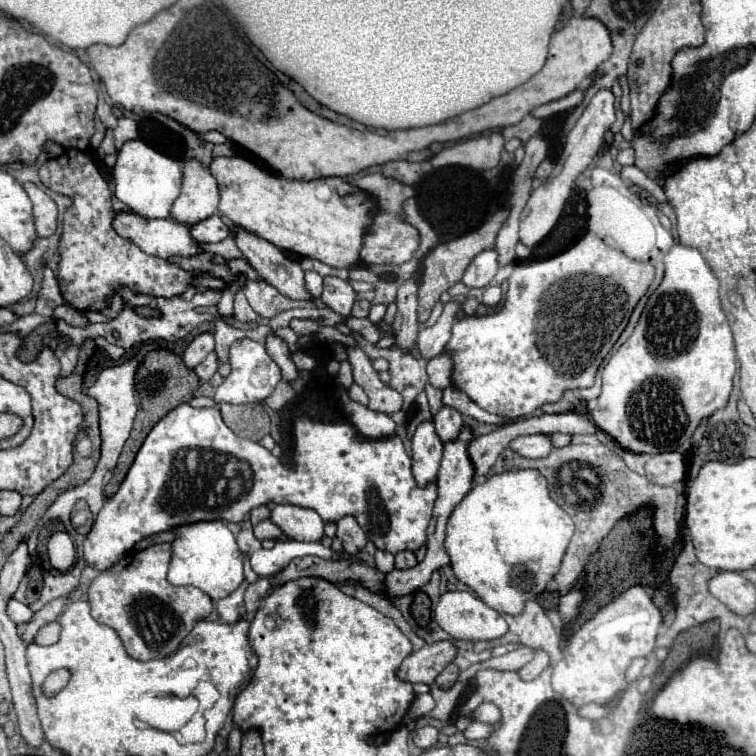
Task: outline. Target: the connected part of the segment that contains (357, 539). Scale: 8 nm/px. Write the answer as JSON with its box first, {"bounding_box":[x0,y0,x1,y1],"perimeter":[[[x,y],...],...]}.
{"bounding_box":[337,517,367,555],"perimeter":[[[343,517],[341,521],[337,521],[337,539],[343,543],[343,549],[349,555],[357,555],[367,543],[365,533],[353,517]]]}

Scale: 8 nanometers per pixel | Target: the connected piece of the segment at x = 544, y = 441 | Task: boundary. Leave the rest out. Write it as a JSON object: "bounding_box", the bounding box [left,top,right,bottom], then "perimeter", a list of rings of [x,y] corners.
{"bounding_box":[509,433,553,459],"perimeter":[[[543,433],[527,435],[527,437],[517,437],[509,445],[511,445],[513,451],[517,451],[519,455],[529,457],[529,459],[545,457],[553,449],[553,441],[549,439],[549,435],[543,435]]]}

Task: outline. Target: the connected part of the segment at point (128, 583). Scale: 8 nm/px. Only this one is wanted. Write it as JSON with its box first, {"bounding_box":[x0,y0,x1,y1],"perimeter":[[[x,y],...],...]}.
{"bounding_box":[89,543,213,661],"perimeter":[[[169,543],[151,545],[121,559],[111,569],[99,573],[89,587],[91,615],[97,623],[113,627],[125,651],[139,661],[163,659],[177,651],[185,635],[213,611],[213,601],[197,587],[173,587],[167,581],[173,549]]]}

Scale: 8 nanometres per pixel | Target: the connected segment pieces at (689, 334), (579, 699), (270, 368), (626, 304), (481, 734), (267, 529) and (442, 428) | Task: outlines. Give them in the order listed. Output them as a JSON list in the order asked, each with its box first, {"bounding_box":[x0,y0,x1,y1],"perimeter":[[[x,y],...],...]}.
[{"bounding_box":[591,243,735,455],"perimeter":[[[677,243],[665,255],[663,283],[649,297],[633,335],[605,365],[603,391],[591,415],[599,429],[603,429],[629,451],[649,455],[675,451],[679,445],[691,439],[701,419],[713,415],[729,403],[735,371],[735,345],[729,321],[721,309],[717,277],[697,249]]]},{"bounding_box":[553,587,661,705],"perimeter":[[[629,587],[615,601],[583,623],[571,637],[565,657],[553,667],[553,689],[573,705],[607,705],[627,687],[625,671],[635,657],[645,657],[655,649],[655,637],[661,625],[661,613],[643,587]]]},{"bounding_box":[215,339,281,405],"perimeter":[[[239,339],[237,343],[231,345],[229,365],[231,365],[231,373],[219,385],[219,389],[215,393],[215,401],[217,403],[223,403],[225,401],[225,403],[241,405],[241,403],[257,403],[257,401],[263,401],[265,397],[269,397],[273,393],[275,385],[281,381],[279,367],[265,353],[265,347],[261,343],[257,343],[257,341],[251,341],[251,339]]]},{"bounding_box":[445,233,653,419],"perimeter":[[[587,233],[557,257],[517,263],[509,277],[503,309],[499,307],[485,317],[453,321],[453,335],[445,347],[455,363],[453,385],[465,391],[481,409],[509,419],[525,417],[543,403],[561,399],[565,389],[591,387],[601,361],[627,327],[633,309],[647,293],[653,277],[653,265],[629,259],[623,251],[609,247],[593,233]]]},{"bounding_box":[463,721,497,741],"perimeter":[[[473,721],[473,723],[463,731],[463,735],[465,735],[465,739],[469,739],[469,741],[475,741],[475,739],[487,739],[495,727],[497,727],[497,725],[487,725],[487,723]]]},{"bounding_box":[253,519,281,541],"perimeter":[[[269,519],[261,521],[261,523],[253,529],[253,533],[255,533],[255,537],[257,537],[259,541],[263,541],[263,539],[275,539],[275,537],[281,537],[279,527],[275,527]]]},{"bounding_box":[433,405,463,441],"perimeter":[[[445,405],[437,411],[437,415],[433,417],[433,423],[435,423],[437,435],[441,437],[441,441],[451,441],[459,435],[459,431],[463,427],[463,417],[459,411]]]}]

